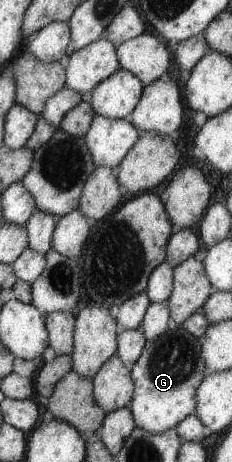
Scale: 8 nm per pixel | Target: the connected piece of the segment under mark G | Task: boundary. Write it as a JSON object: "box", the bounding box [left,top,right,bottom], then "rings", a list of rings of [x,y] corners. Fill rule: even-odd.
{"box":[129,325,207,433],"rings":[[[178,325],[162,332],[153,340],[146,340],[142,355],[131,366],[135,382],[134,399],[129,408],[136,425],[150,433],[162,433],[176,428],[198,408],[196,390],[207,375],[207,365],[201,354],[201,341]]]}

